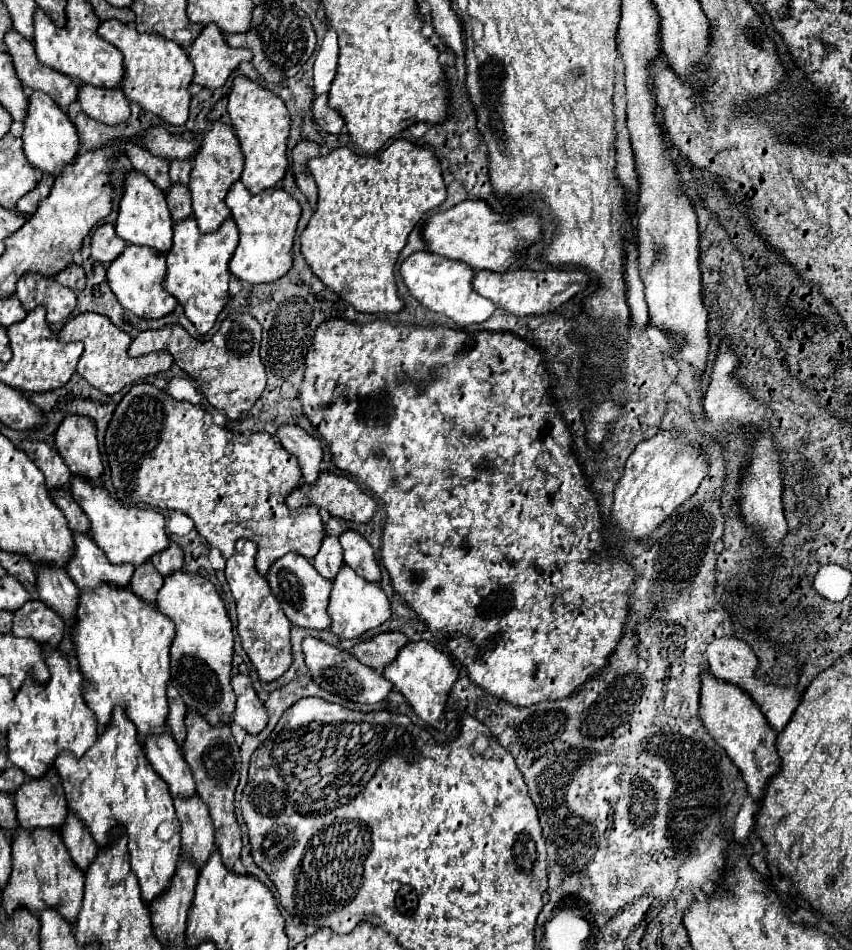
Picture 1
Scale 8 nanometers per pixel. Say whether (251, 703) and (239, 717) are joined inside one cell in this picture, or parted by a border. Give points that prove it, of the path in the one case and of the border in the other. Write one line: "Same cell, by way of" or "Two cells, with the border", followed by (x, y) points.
Same cell, by way of (248, 712)

